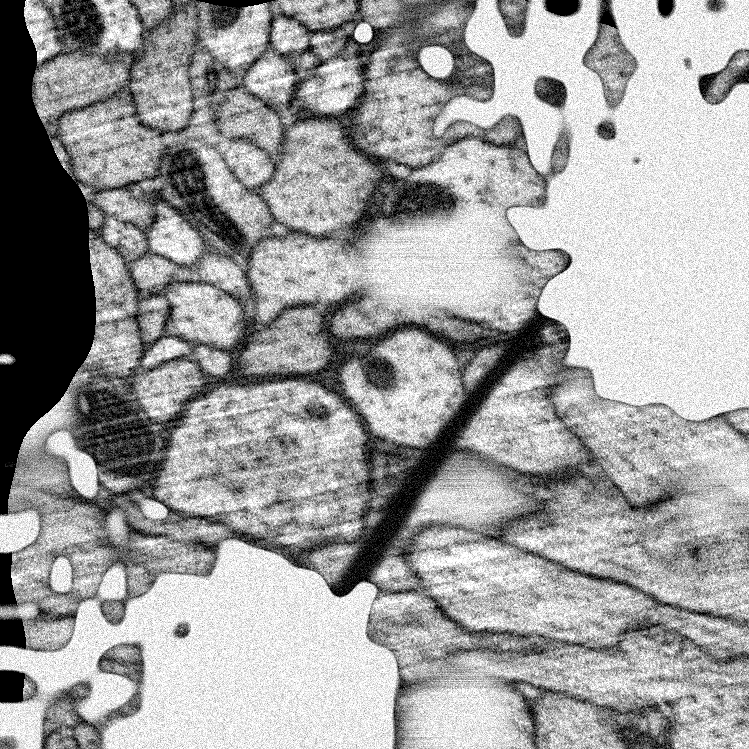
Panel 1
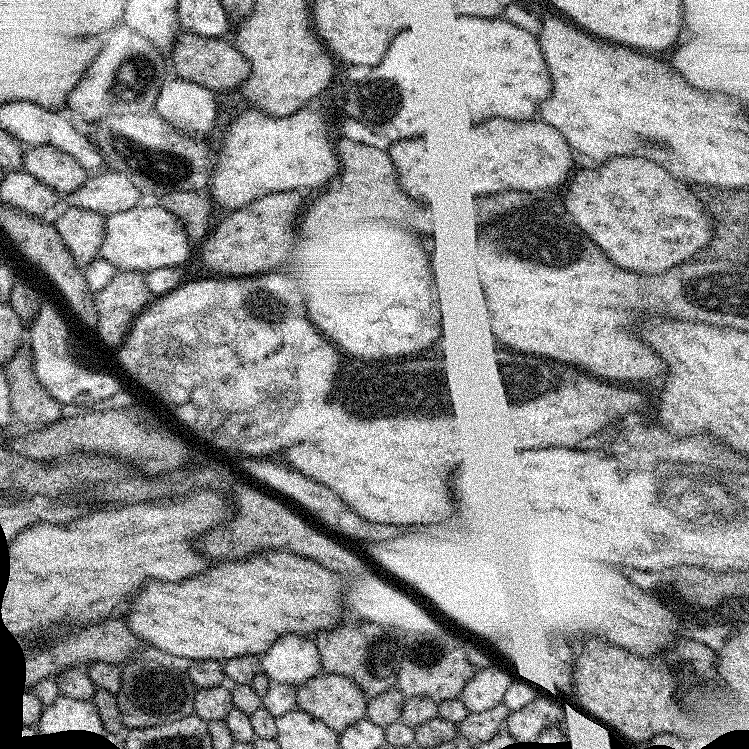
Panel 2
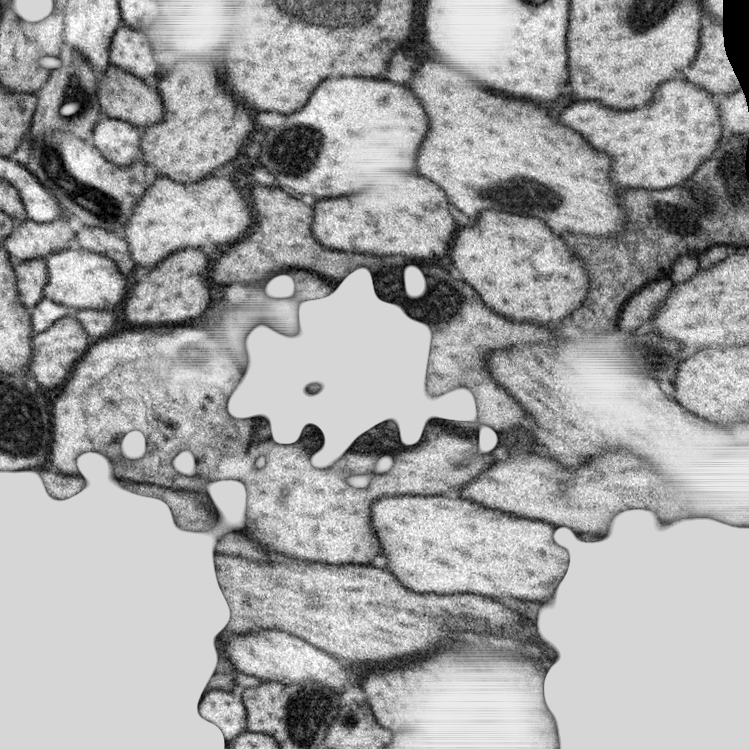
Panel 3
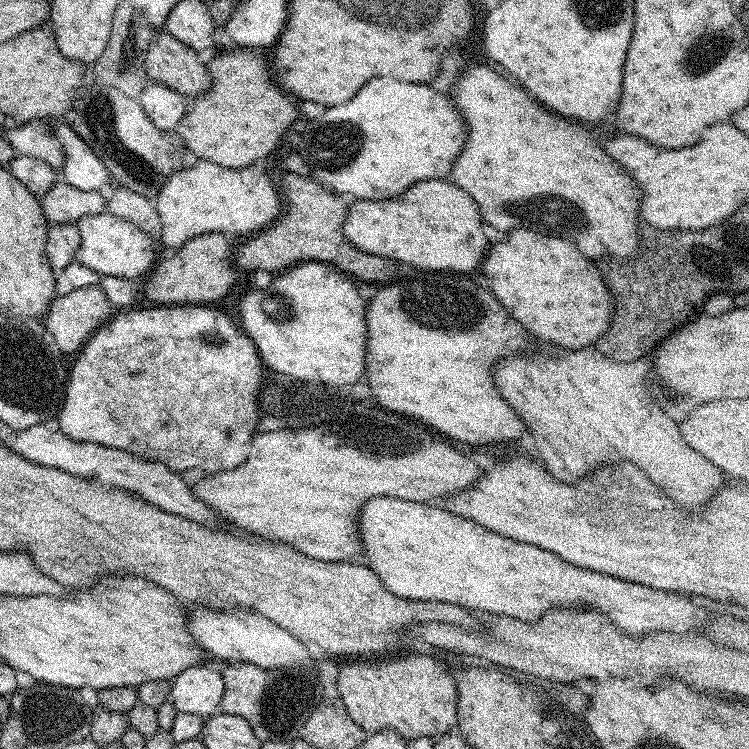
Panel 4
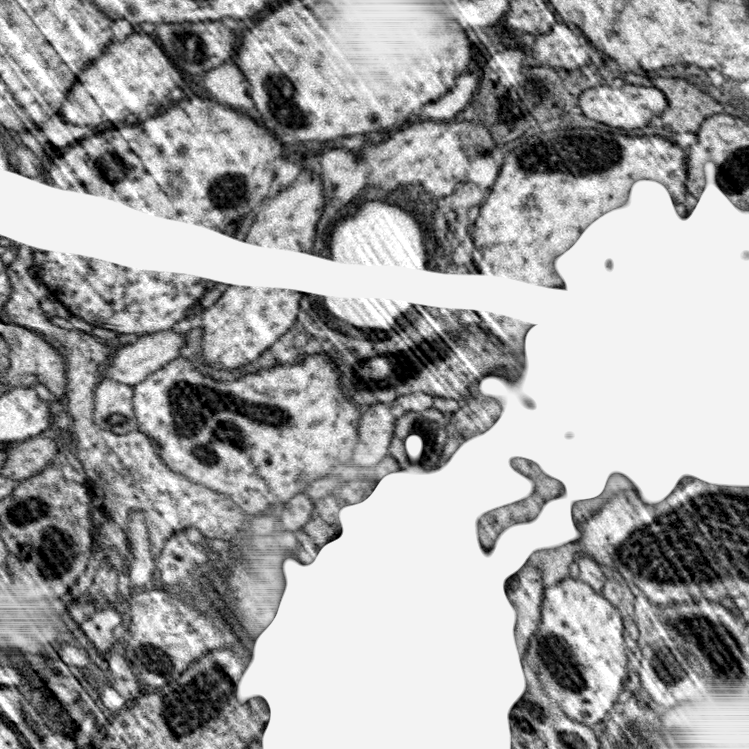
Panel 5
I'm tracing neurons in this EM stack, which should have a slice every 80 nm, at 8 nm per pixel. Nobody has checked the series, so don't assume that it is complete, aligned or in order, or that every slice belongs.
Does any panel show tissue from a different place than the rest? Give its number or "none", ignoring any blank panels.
5

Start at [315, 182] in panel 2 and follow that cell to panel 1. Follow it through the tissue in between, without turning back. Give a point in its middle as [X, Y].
[304, 269]

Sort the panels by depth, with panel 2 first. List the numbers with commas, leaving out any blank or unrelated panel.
2, 3, 4, 1

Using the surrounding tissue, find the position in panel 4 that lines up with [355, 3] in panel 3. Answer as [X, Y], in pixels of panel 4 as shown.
[420, 6]

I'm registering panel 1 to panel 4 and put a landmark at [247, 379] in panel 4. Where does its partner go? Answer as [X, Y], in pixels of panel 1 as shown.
[360, 451]

